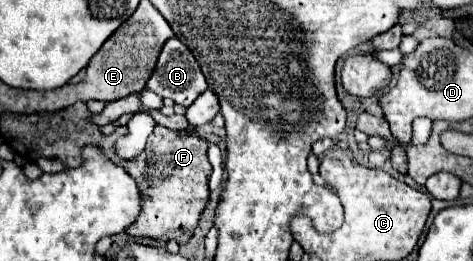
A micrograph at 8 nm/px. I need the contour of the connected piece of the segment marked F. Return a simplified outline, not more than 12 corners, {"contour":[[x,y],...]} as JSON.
{"contour":[[157,126],[135,160],[125,230],[189,242],[207,206],[207,142]]}

